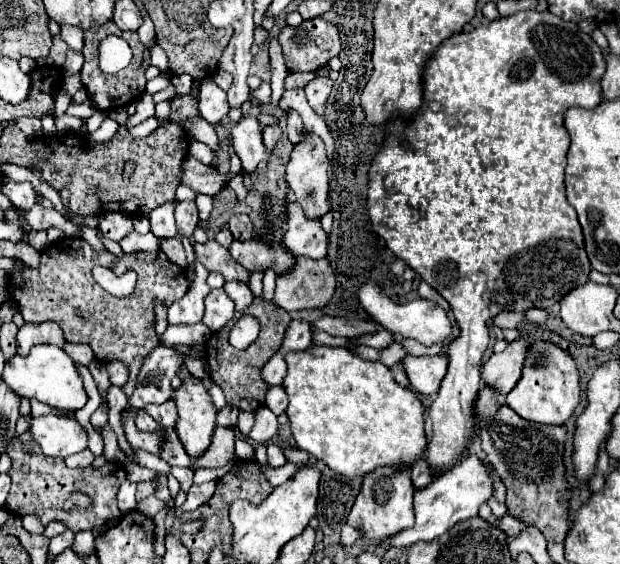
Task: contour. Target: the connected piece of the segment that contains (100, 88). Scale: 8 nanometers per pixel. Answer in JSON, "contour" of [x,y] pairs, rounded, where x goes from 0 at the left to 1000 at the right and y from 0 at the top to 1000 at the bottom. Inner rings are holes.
{"contour":[[[173,39],[166,43],[160,53],[182,53],[189,64],[202,67],[215,89],[215,110],[192,131],[192,138],[185,138],[185,131],[166,131],[163,121],[160,121],[160,110],[156,110],[156,96],[153,96],[153,85],[156,85],[156,71],[153,71],[153,57],[140,53],[137,57],[137,82],[134,82],[134,99],[137,99],[137,113],[134,113],[134,124],[131,124],[131,138],[134,138],[134,152],[140,156],[144,163],[144,174],[153,177],[156,191],[160,195],[179,195],[179,191],[192,191],[192,188],[205,188],[208,181],[215,181],[221,170],[227,170],[234,163],[234,124],[240,121],[240,89],[224,74],[221,67],[221,57],[198,57],[192,53],[182,39]]]}

